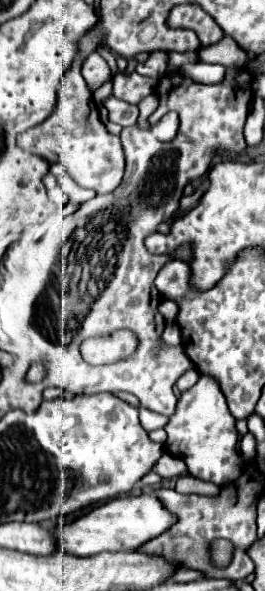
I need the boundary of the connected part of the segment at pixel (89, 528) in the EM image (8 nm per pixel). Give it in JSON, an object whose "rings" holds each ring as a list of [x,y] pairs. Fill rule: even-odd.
{"rings":[[[140,494],[140,496],[124,496],[108,500],[78,520],[58,526],[58,546],[64,552],[76,552],[76,556],[94,556],[100,552],[120,552],[120,550],[138,550],[148,540],[164,534],[176,524],[176,516],[164,508],[158,496]]]}

